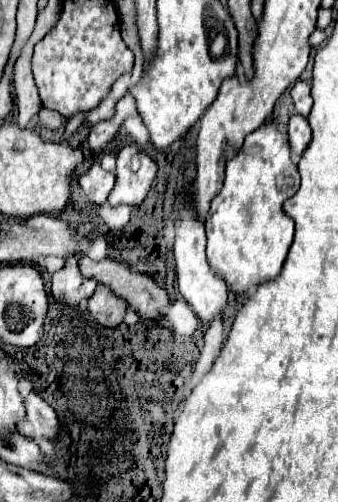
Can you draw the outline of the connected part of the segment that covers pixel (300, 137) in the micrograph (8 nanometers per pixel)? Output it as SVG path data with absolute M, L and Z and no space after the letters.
M292 115L288 121L288 137L290 137L290 147L296 155L302 155L312 139L312 131L310 125L304 117Z

